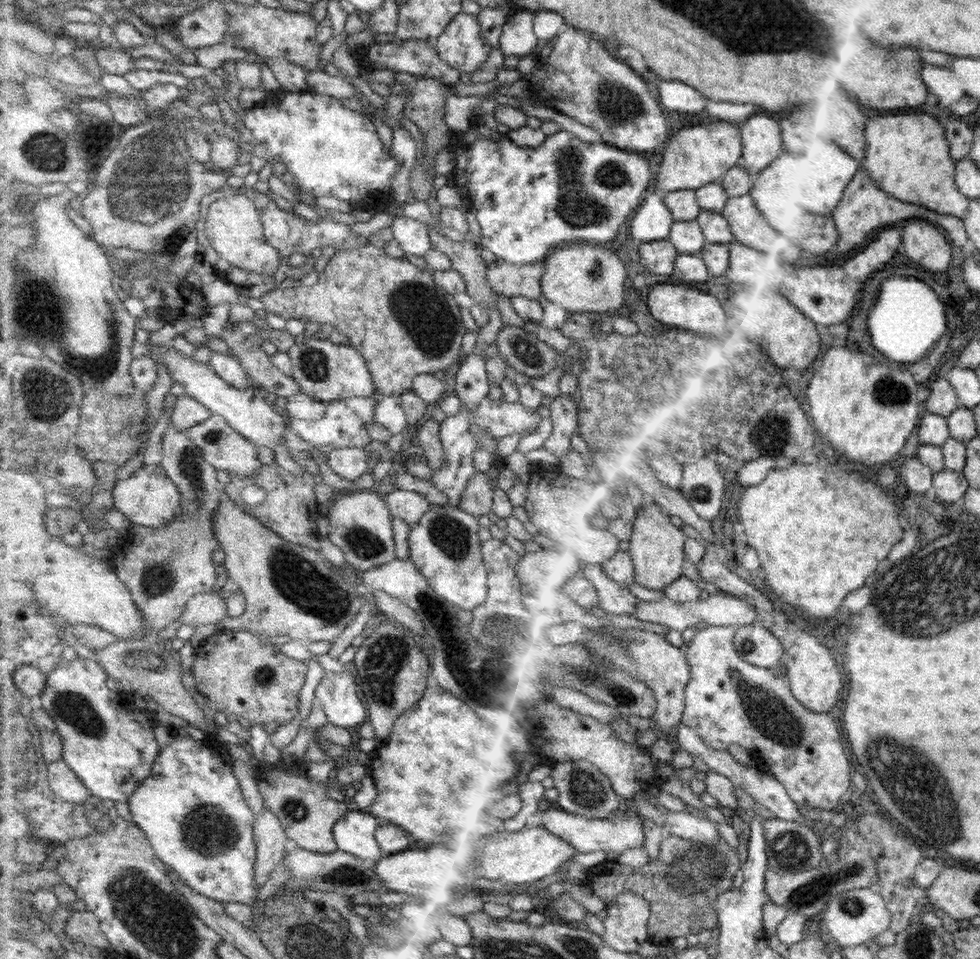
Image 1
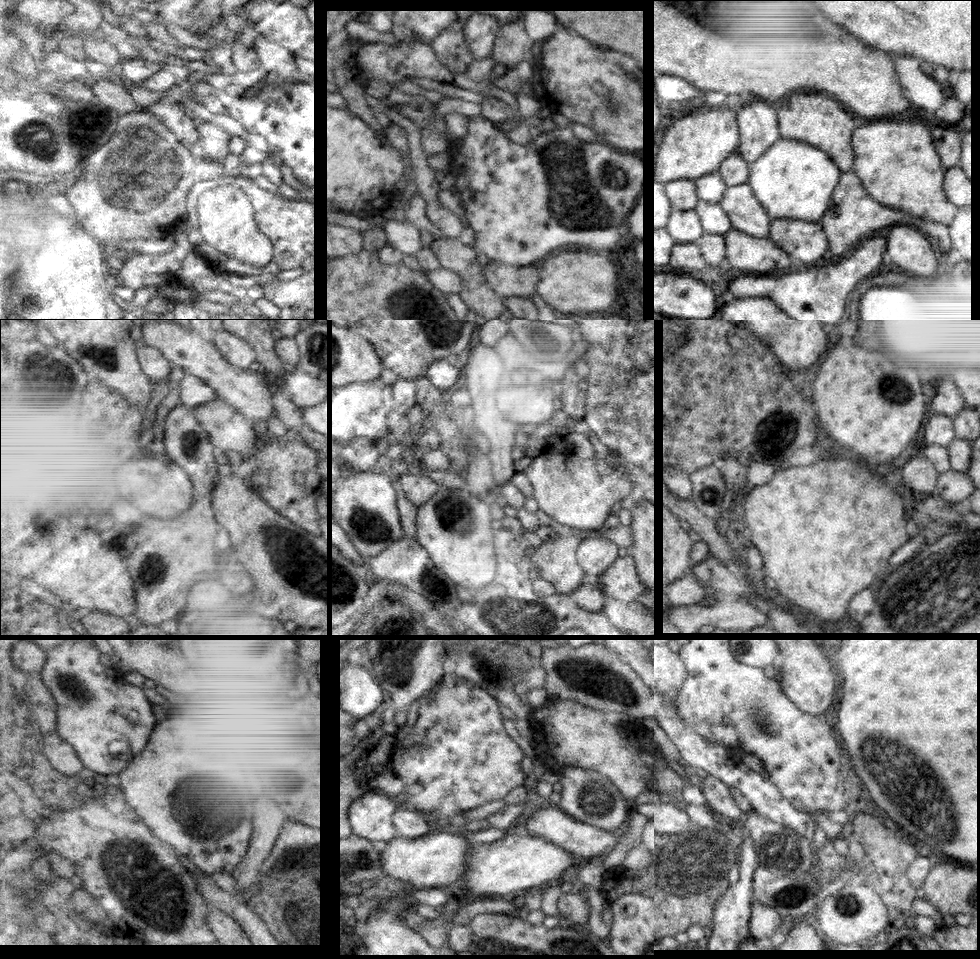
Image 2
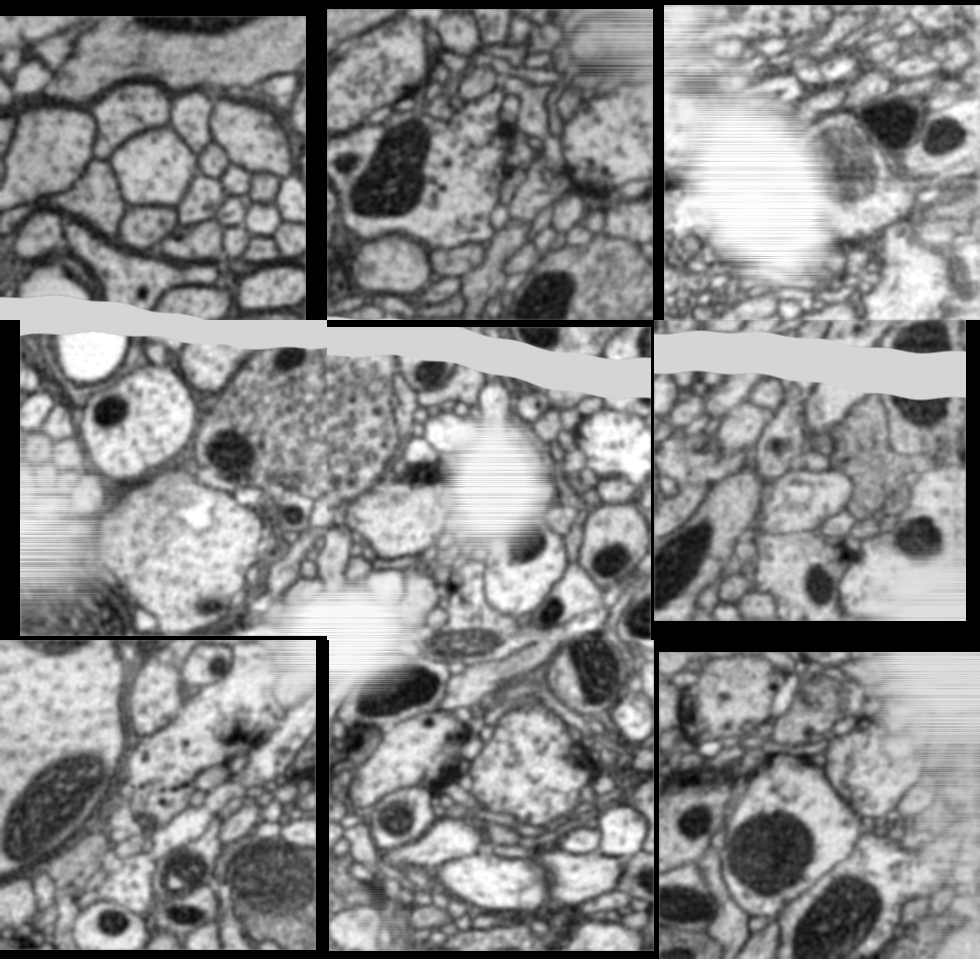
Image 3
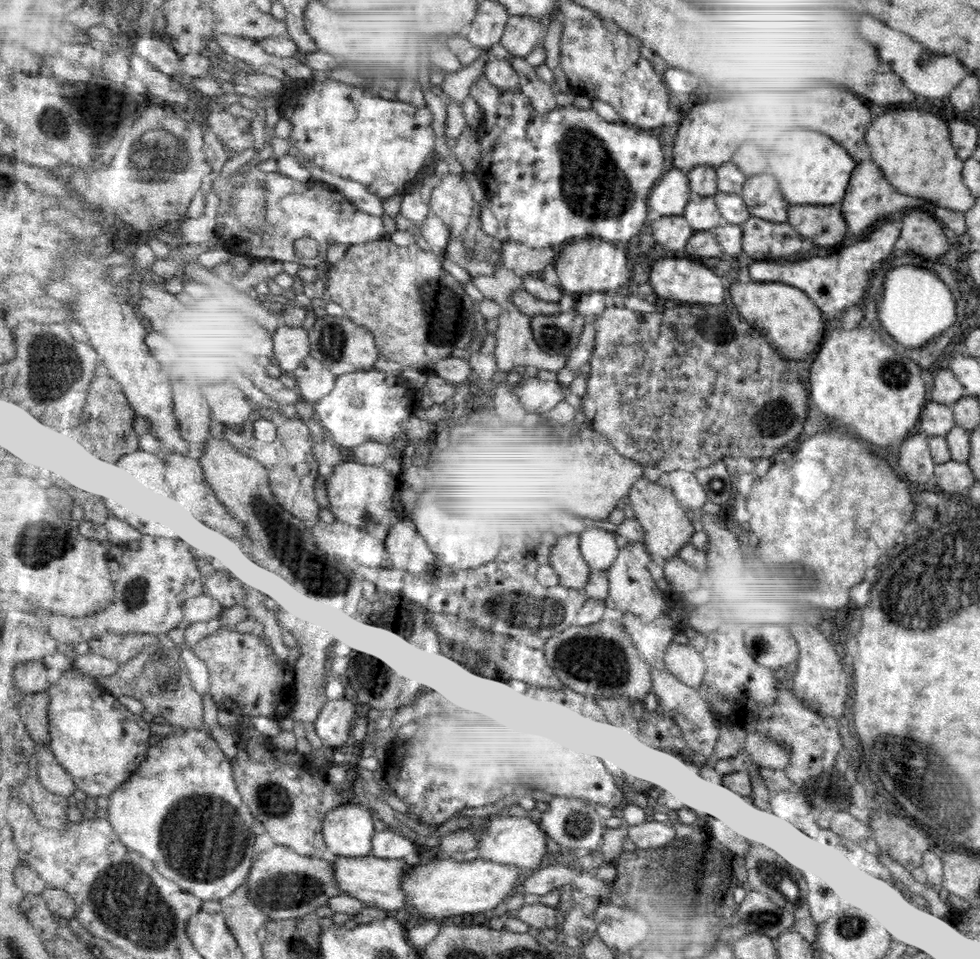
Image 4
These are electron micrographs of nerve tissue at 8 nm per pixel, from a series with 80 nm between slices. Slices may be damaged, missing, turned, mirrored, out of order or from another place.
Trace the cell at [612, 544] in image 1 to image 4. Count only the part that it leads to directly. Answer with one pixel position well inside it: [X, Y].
[599, 547]

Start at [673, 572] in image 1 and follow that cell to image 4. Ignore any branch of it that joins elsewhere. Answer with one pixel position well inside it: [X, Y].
[667, 524]

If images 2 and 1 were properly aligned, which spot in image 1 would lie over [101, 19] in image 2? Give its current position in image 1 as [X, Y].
[109, 29]

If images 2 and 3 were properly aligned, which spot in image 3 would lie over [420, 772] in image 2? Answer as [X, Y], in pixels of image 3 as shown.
[572, 789]

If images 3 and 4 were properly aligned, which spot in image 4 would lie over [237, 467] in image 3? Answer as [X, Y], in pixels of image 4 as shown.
[767, 438]

